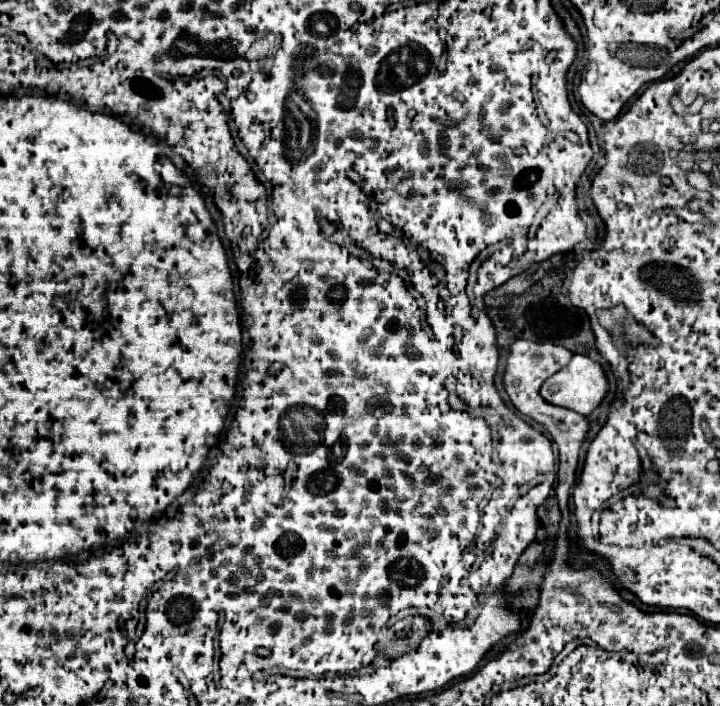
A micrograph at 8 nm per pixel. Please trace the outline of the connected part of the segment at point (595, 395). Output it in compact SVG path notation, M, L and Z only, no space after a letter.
M576 354L566 366L564 370L556 372L554 376L550 376L542 388L540 388L540 394L550 402L550 404L556 404L556 406L562 406L562 408L570 408L574 412L580 412L584 416L592 414L600 404L602 400L606 398L610 390L610 384L608 384L608 378L604 374L604 368L590 360L586 354Z

